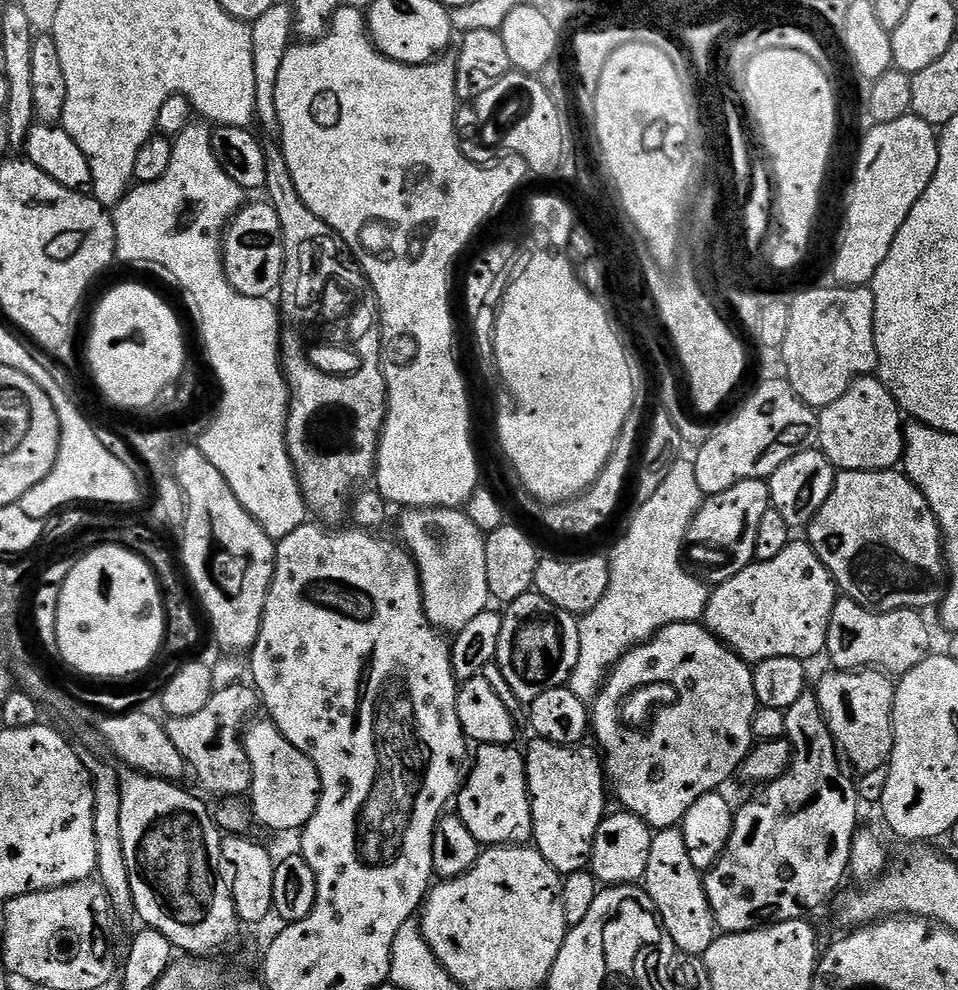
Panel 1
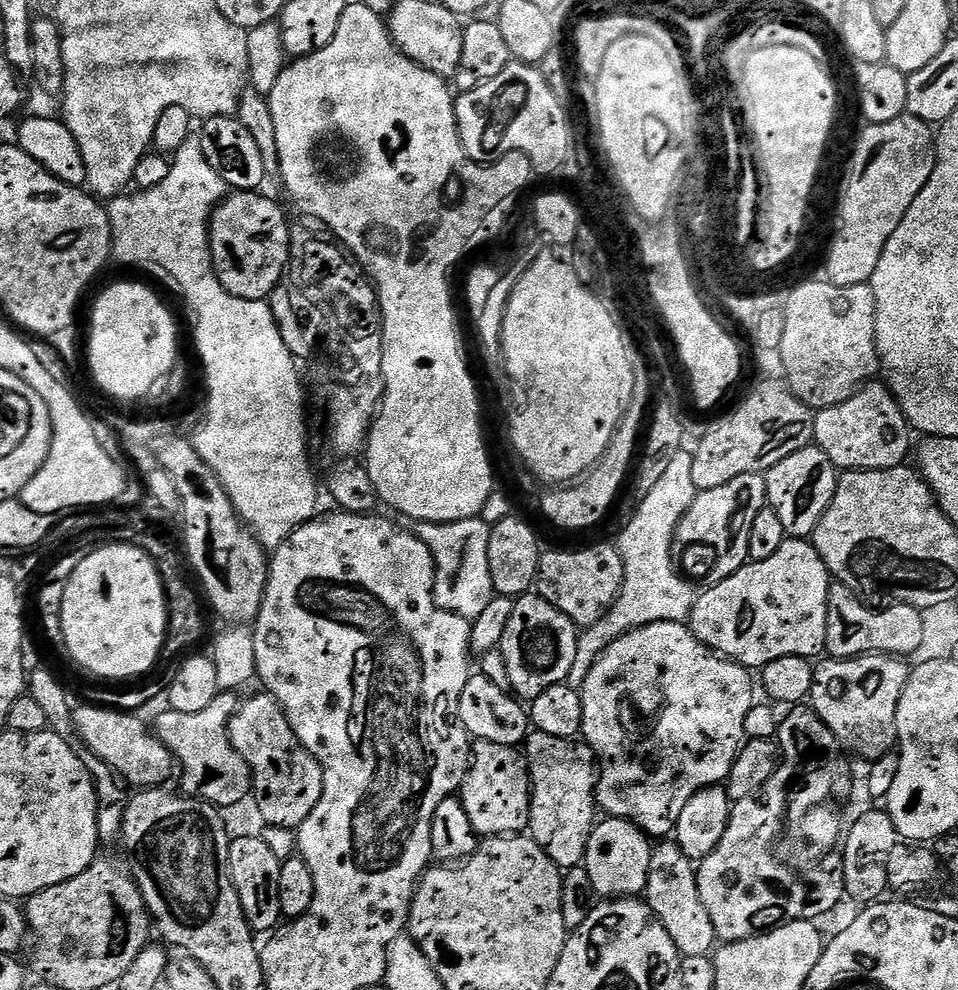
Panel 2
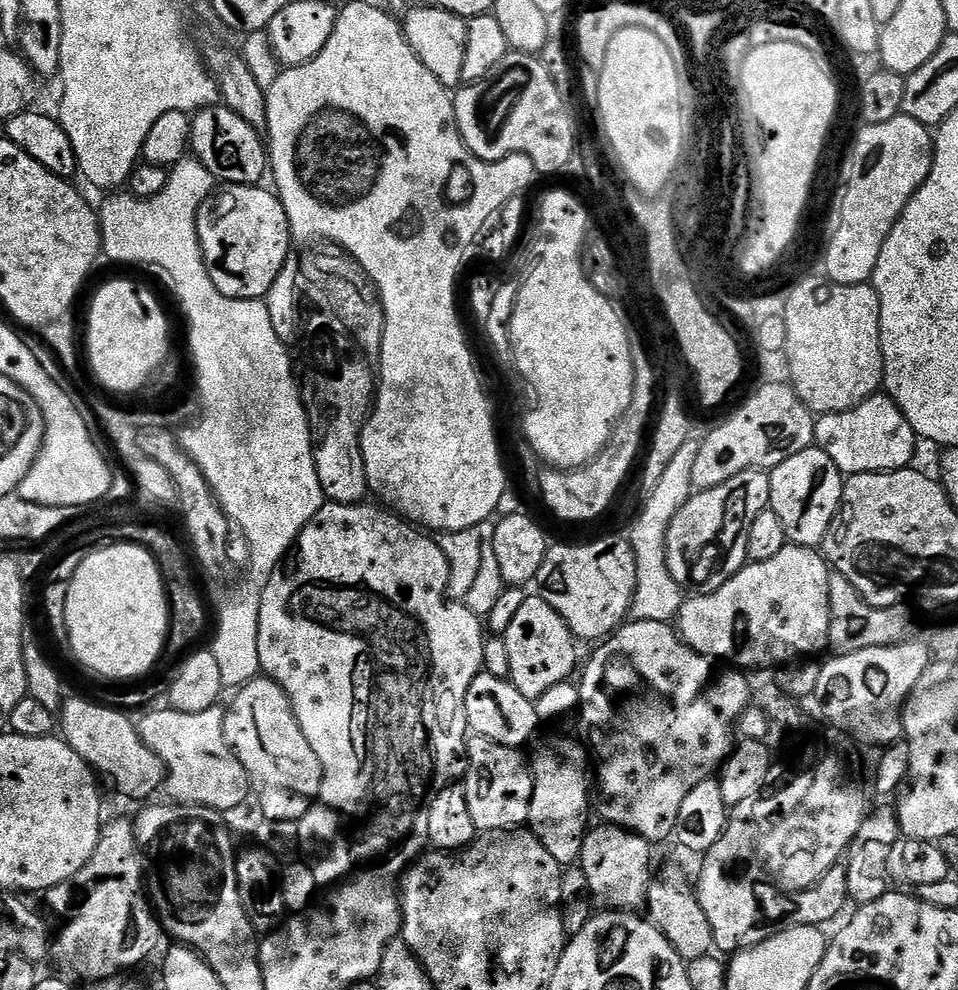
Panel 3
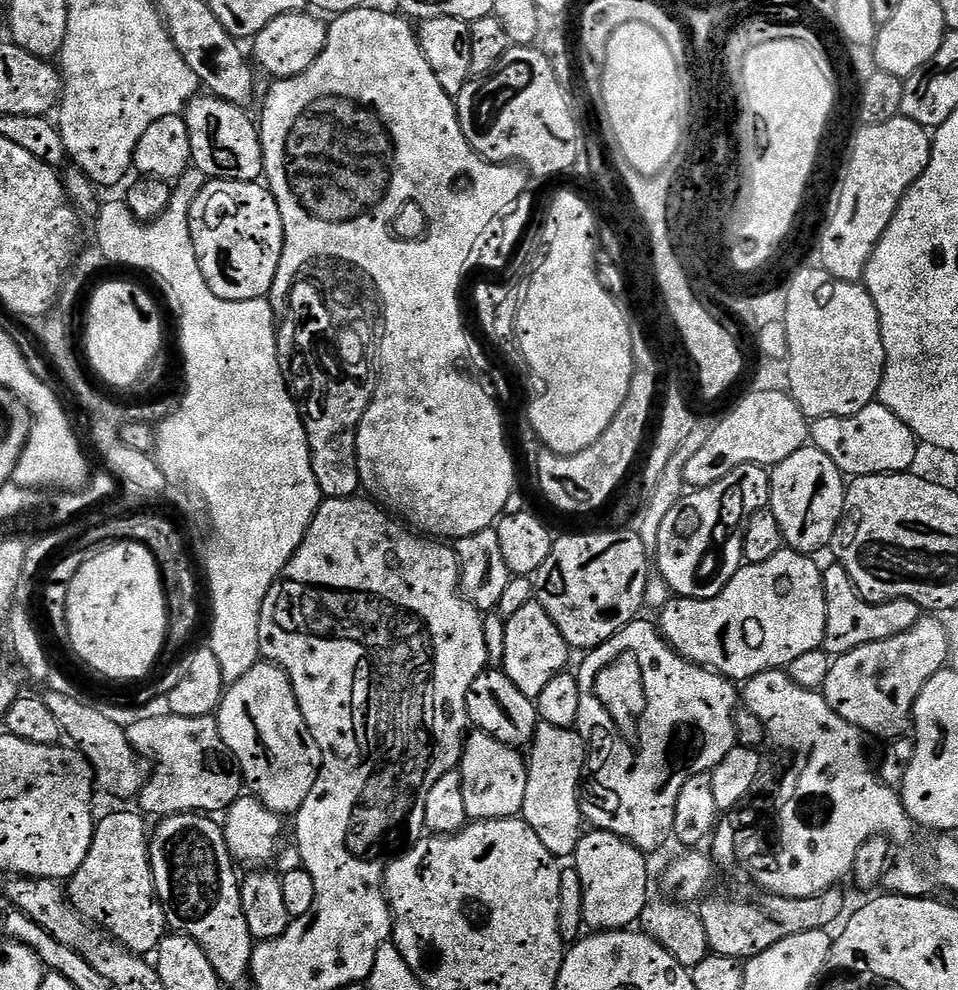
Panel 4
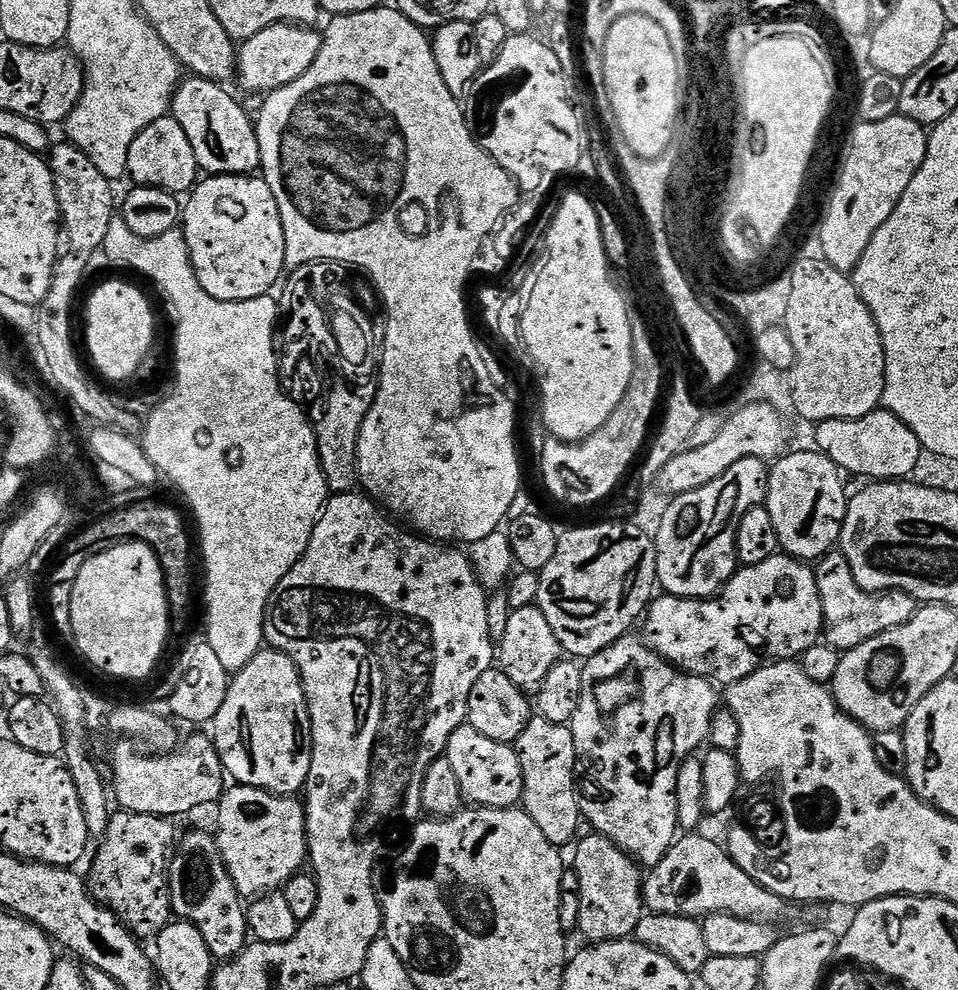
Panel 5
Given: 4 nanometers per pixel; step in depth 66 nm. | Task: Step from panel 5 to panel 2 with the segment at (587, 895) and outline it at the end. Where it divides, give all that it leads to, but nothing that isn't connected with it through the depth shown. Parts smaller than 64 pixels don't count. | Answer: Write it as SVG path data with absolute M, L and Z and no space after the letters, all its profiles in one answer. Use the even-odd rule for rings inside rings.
M601 819L592 829L582 865L586 874L590 874L590 882L594 882L597 897L639 897L648 886L653 847L648 833L643 832L638 825L628 820Z

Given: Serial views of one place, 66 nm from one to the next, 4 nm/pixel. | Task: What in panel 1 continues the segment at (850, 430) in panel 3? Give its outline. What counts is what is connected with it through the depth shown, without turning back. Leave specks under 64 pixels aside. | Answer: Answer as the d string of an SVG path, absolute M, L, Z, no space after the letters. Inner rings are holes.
M875 375L860 376L830 406L819 409L816 434L819 451L842 472L887 472L904 459L906 420L898 402Z

